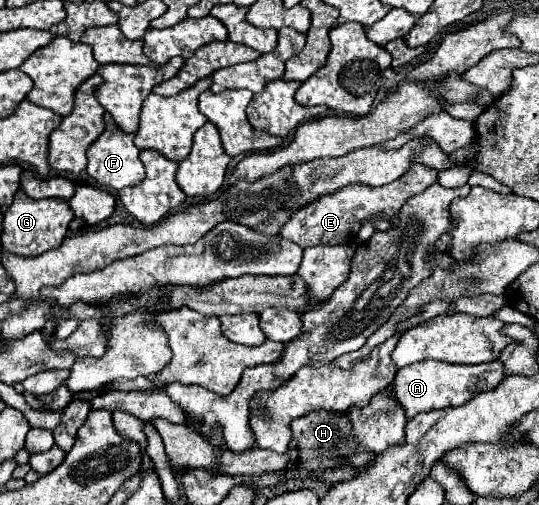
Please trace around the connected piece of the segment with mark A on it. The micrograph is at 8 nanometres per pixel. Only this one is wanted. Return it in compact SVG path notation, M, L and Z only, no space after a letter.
M420 361L414 365L406 365L398 371L390 391L394 399L406 411L406 417L414 417L416 413L430 411L430 409L444 409L450 405L462 405L478 393L494 389L504 379L504 367L494 363L480 363L480 365L452 365L440 361Z

